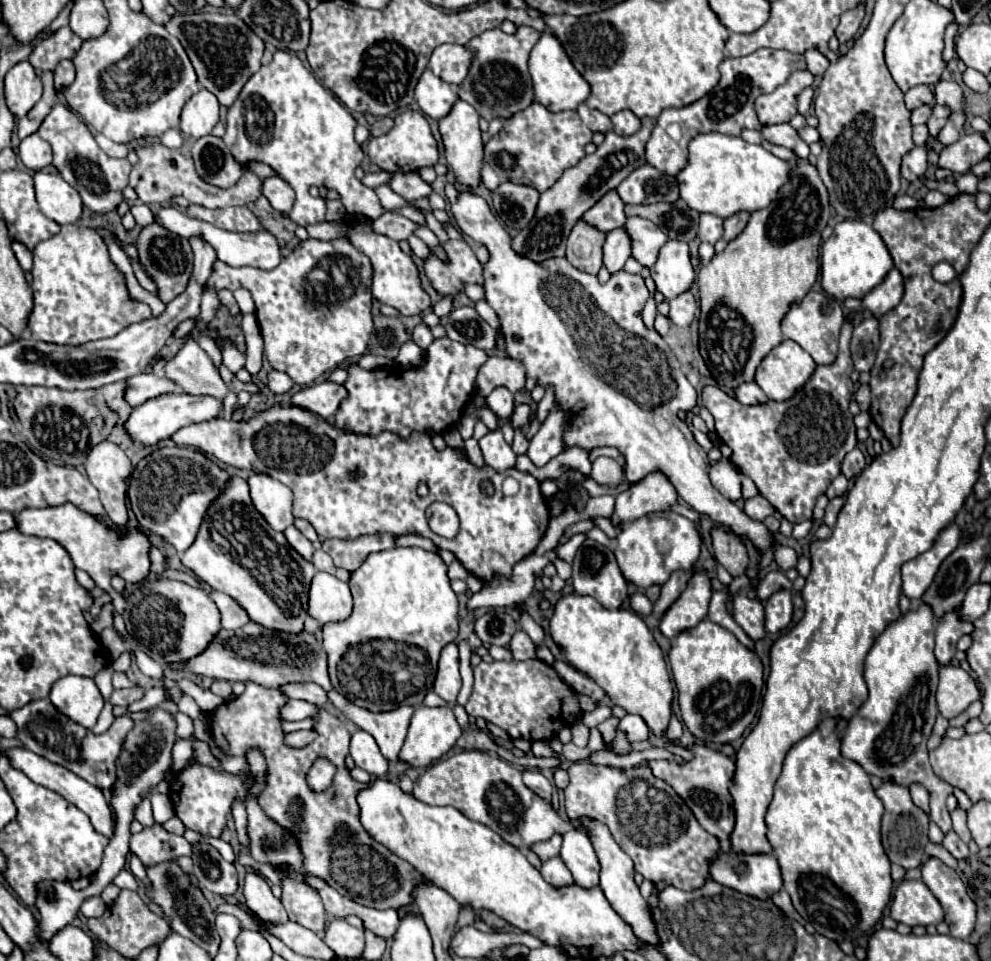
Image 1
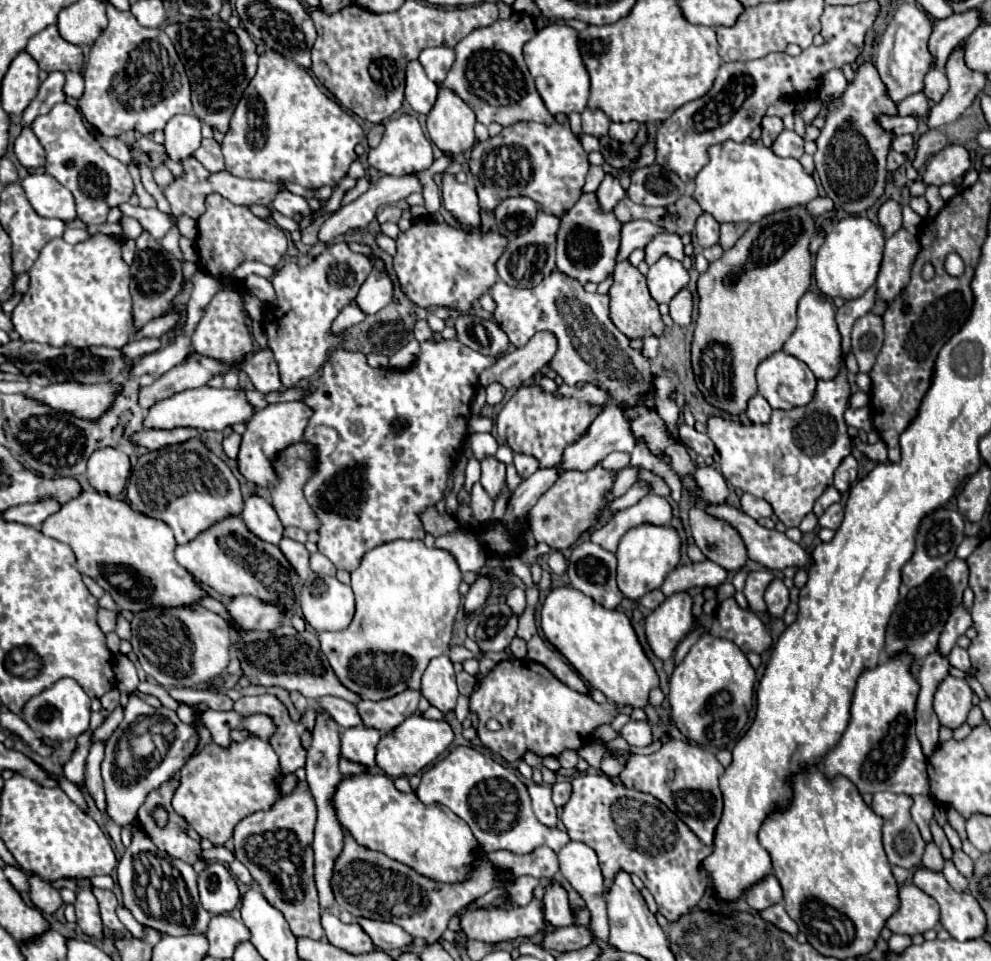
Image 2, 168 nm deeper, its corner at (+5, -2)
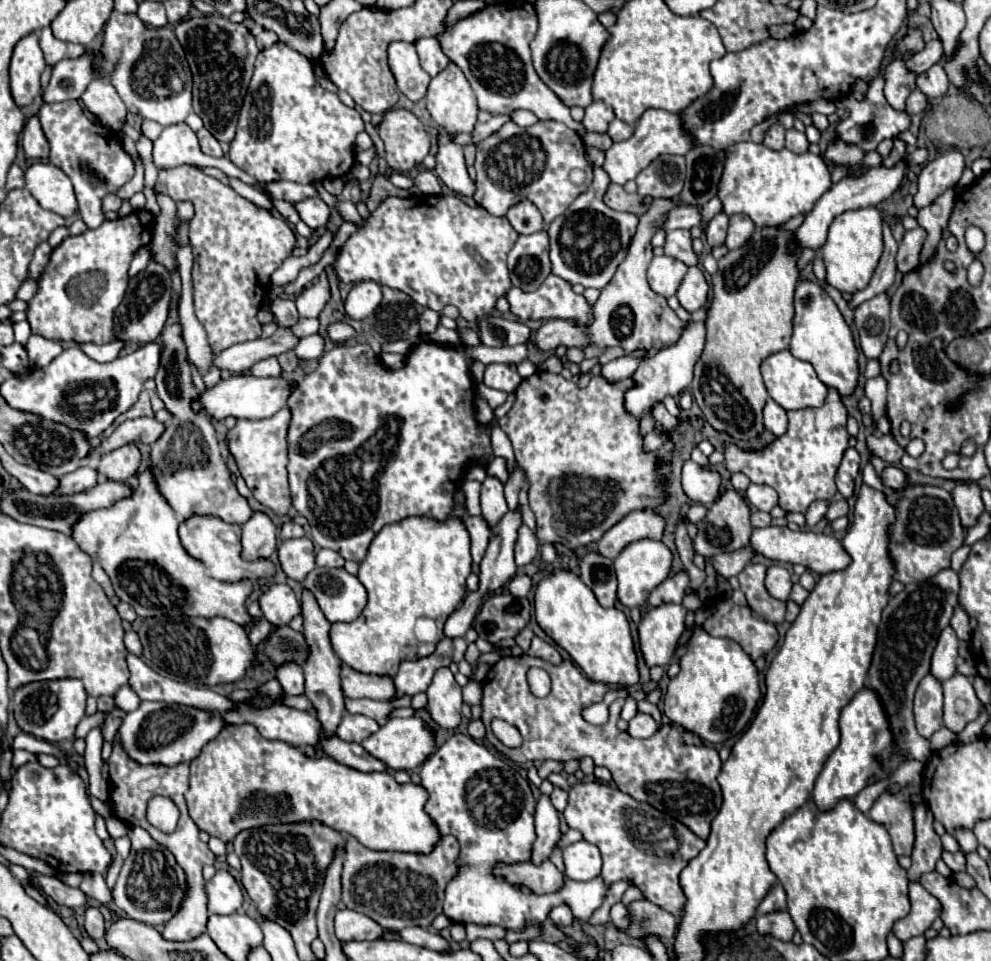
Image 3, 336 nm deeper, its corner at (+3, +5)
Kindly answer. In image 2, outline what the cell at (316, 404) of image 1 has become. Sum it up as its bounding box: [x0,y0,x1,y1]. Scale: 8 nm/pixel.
[238,400,312,488]

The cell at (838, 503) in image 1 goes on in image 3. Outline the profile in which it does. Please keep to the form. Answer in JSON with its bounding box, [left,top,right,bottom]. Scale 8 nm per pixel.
[826,499,848,521]

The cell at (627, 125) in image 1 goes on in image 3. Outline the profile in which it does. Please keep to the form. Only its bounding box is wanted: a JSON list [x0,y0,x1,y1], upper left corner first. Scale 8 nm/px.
[608,119,634,141]

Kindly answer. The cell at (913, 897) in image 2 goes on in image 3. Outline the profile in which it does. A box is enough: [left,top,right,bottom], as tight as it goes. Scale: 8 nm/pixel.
[894,883,940,941]

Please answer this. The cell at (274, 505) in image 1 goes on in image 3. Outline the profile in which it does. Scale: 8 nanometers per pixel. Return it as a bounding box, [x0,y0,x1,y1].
[242,513,276,561]

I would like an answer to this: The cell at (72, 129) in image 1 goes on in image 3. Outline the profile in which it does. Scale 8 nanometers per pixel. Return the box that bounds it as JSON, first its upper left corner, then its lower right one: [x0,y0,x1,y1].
[38,99,134,229]

